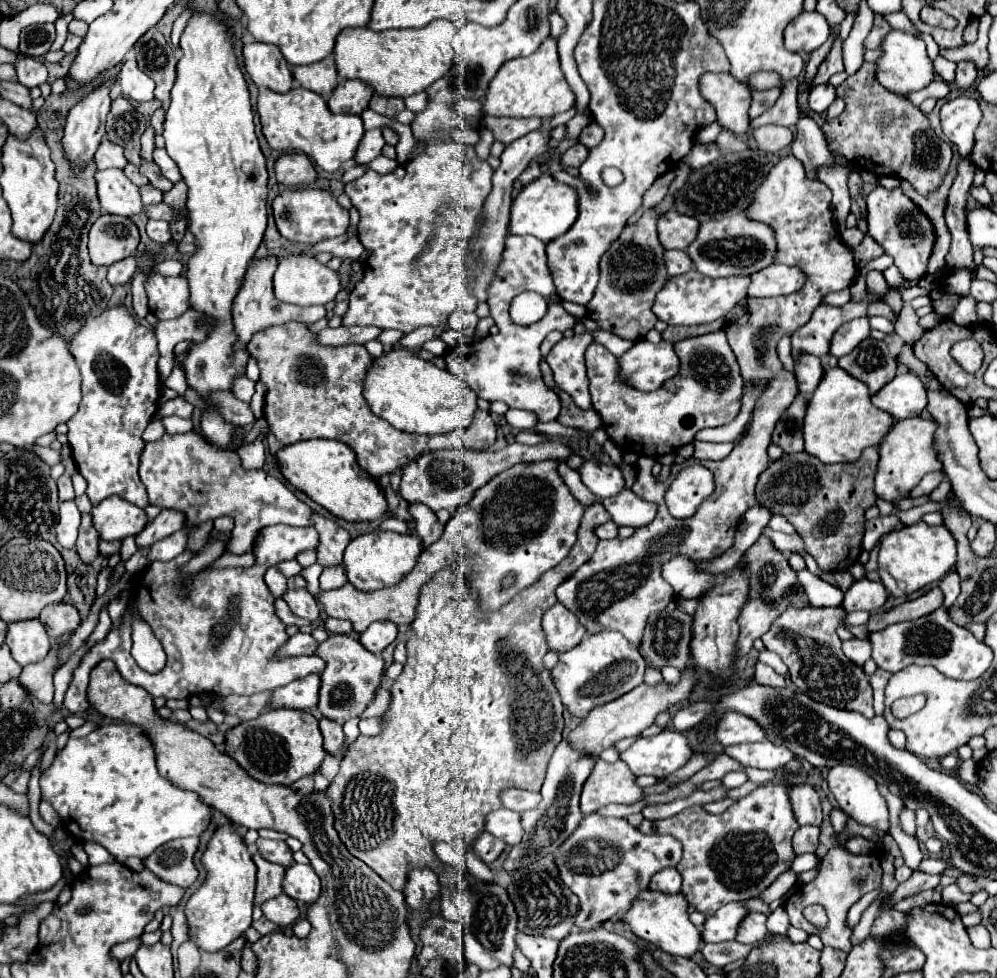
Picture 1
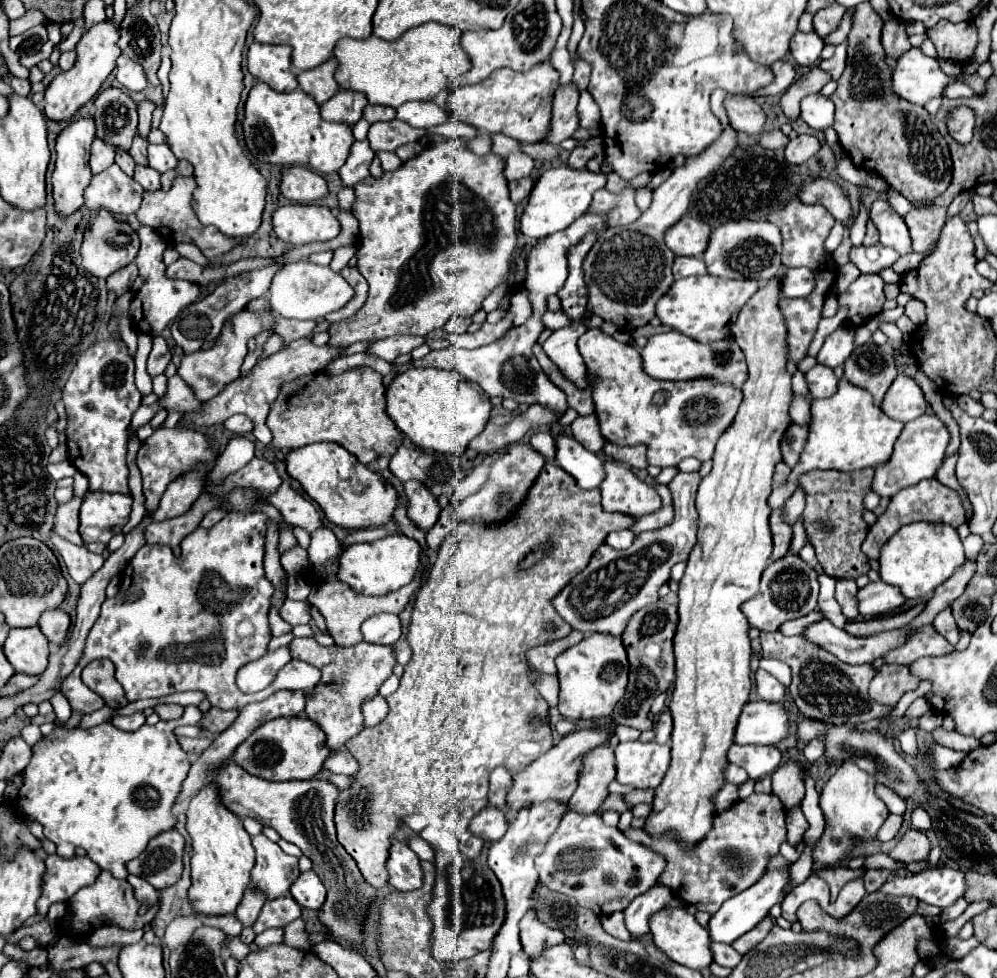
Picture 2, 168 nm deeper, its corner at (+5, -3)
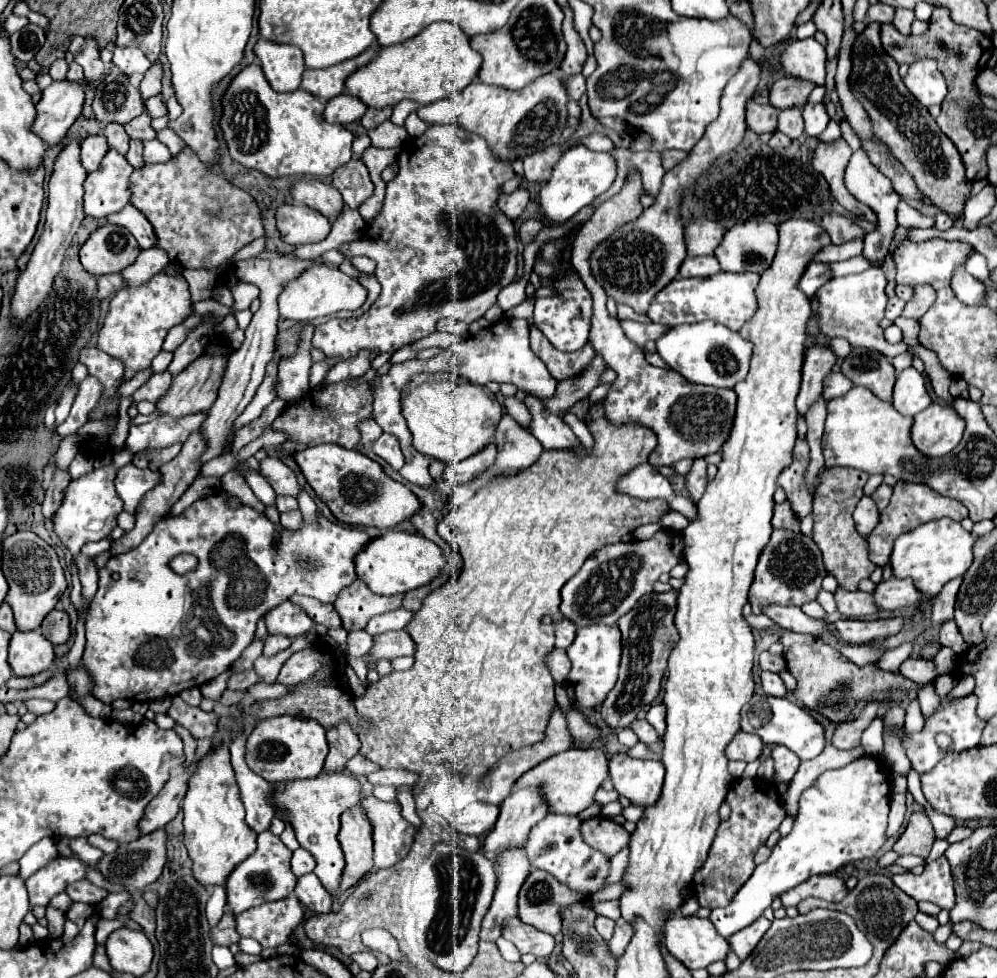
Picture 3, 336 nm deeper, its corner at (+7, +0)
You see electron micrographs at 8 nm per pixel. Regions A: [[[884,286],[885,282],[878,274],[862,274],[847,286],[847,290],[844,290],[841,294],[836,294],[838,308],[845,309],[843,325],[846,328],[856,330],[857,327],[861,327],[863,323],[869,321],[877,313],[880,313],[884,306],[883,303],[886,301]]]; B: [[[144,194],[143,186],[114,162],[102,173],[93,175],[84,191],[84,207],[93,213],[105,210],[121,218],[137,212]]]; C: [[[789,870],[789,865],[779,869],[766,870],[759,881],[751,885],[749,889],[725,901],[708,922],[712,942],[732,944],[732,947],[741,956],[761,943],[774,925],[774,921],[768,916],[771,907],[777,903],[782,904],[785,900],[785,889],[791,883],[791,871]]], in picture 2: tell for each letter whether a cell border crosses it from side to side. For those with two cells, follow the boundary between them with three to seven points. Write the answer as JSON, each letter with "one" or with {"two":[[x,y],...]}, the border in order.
{"A":"one","B":"one","C":{"two":[[767,916],[749,931],[732,944]]}}

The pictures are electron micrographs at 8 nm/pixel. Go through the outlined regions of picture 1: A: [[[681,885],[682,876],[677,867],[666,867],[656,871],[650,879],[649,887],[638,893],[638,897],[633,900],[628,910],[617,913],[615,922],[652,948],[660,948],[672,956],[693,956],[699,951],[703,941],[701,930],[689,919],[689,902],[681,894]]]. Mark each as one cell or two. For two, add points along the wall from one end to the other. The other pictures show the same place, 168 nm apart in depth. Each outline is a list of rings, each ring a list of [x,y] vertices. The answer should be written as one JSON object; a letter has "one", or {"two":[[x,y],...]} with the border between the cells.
{"A":{"two":[[649,886],[651,889],[665,893],[680,893]]}}

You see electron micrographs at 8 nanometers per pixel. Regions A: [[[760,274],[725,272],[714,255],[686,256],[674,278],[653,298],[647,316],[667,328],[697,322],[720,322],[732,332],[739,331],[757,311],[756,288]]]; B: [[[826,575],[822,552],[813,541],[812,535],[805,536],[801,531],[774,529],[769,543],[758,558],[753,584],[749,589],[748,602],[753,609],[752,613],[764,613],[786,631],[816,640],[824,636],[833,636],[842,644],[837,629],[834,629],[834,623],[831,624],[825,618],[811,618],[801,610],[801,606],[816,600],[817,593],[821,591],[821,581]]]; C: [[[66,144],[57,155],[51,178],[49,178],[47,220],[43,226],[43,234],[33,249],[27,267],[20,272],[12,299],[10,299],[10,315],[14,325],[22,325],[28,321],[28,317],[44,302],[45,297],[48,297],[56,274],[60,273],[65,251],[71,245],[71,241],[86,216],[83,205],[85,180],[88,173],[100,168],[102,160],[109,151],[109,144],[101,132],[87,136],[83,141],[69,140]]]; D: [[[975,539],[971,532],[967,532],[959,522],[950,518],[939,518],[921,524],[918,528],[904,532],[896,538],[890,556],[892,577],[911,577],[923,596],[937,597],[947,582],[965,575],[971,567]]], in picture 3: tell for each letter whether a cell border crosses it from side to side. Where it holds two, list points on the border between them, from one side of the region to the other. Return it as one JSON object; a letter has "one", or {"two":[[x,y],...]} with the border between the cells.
{"A":{"two":[[721,271],[719,270],[705,277],[678,275]]},"B":{"two":[[800,607],[772,603],[766,606],[762,610],[763,612]]},"C":{"two":[[81,141],[80,163],[87,173]]},"D":"one"}

